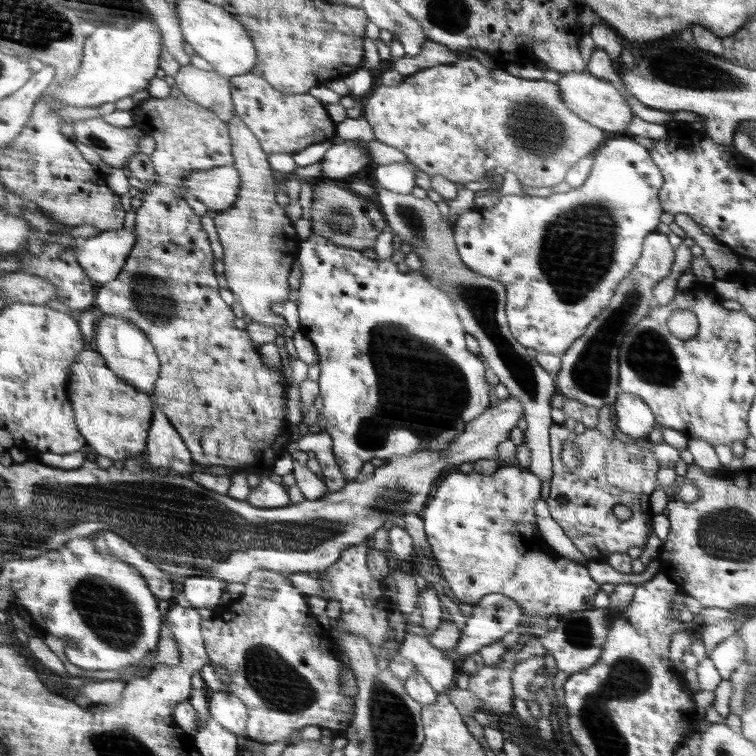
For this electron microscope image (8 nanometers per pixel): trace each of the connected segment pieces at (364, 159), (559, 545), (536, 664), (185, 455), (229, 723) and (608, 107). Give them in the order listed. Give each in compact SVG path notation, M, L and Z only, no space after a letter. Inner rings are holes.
M358 139L346 140L340 144L333 144L321 160L322 177L330 181L336 178L346 178L362 170L370 162L370 152Z
M536 499L533 504L534 513L536 513L537 527L541 535L558 555L576 561L580 564L588 564L586 556L578 552L576 546L568 539L568 536L562 531L562 528L551 518L547 504L542 499Z
M544 657L529 658L517 663L511 676L513 692L526 702L529 711L537 719L542 717L542 710L536 703L536 693L530 689L530 682L541 667L544 667Z
M154 402L153 422L148 436L149 466L153 469L166 468L176 476L190 477L193 474L193 457L182 440L181 433L174 428L157 404Z
M214 691L208 694L209 711L226 730L241 735L246 728L248 720L248 710L242 700L236 698L230 692Z
M575 71L562 73L557 82L557 88L566 108L582 117L582 120L589 121L590 124L597 125L607 132L624 130L630 126L630 119L634 118L630 112L630 106L610 81L596 78L592 73Z

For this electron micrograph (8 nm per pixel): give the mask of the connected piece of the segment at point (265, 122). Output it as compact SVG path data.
M252 71L246 75L234 76L229 81L235 113L253 132L268 156L274 152L293 155L311 144L332 141L334 138L334 122L326 113L324 105L309 93L286 95Z

